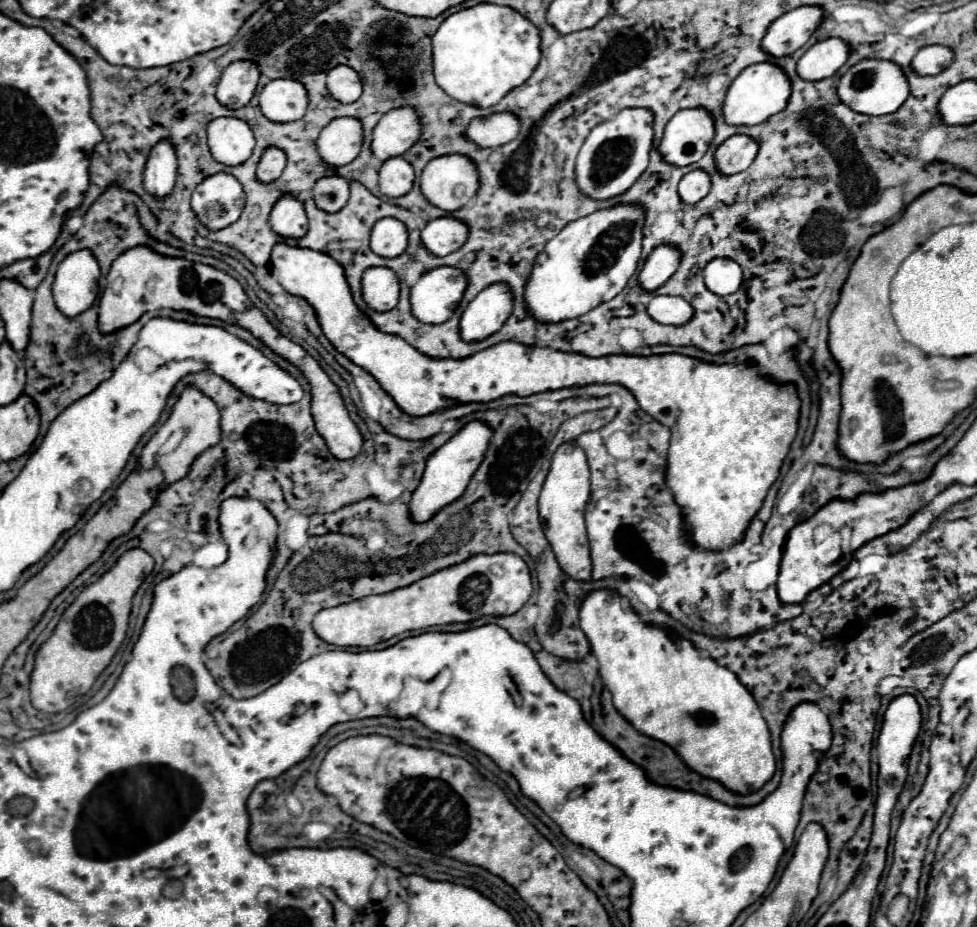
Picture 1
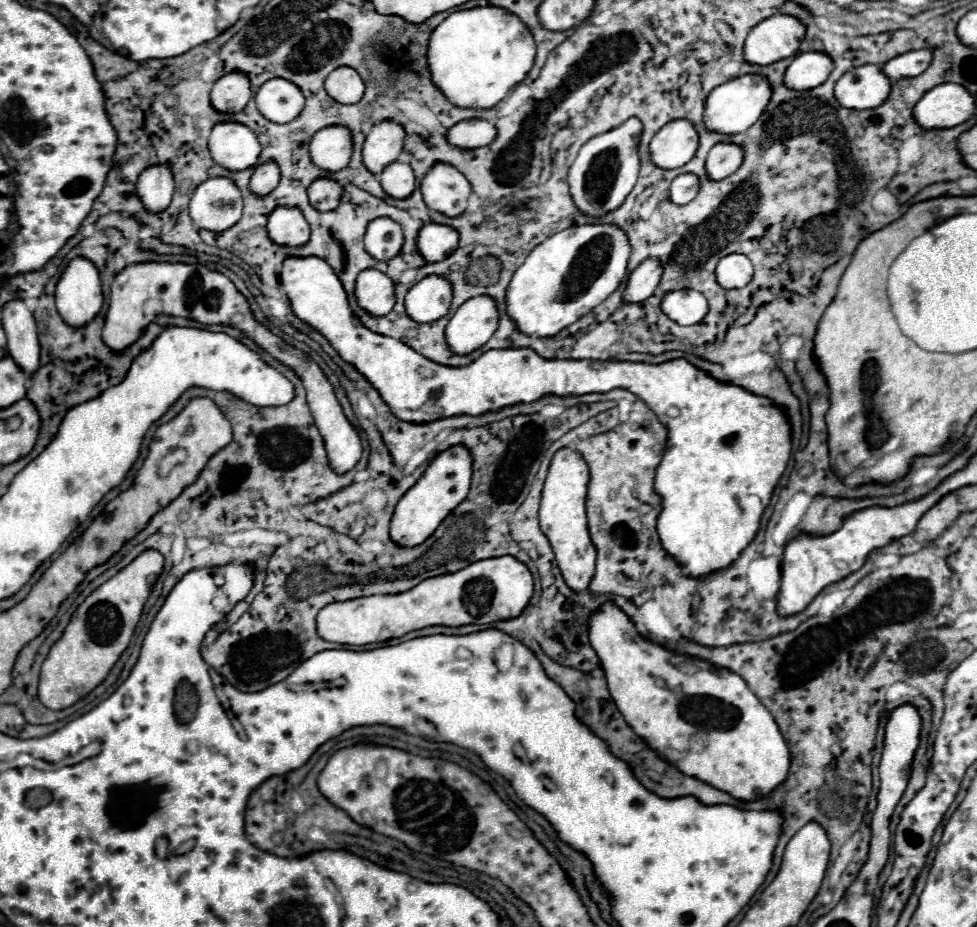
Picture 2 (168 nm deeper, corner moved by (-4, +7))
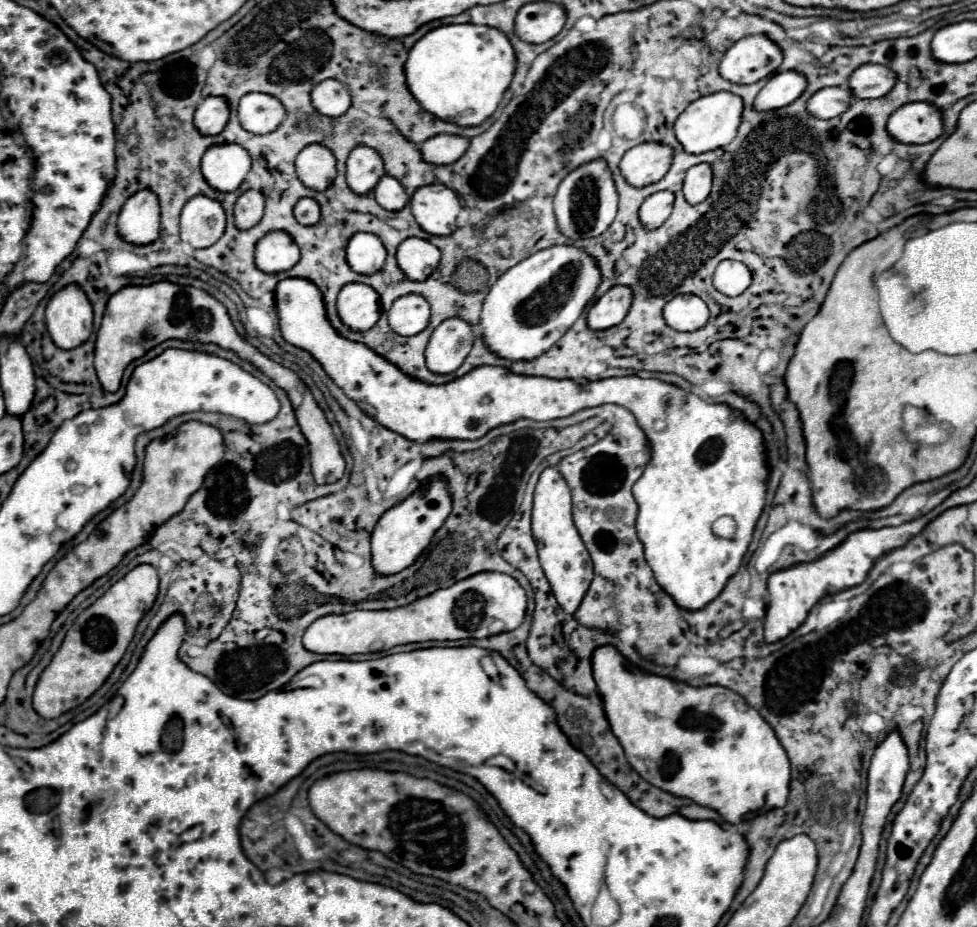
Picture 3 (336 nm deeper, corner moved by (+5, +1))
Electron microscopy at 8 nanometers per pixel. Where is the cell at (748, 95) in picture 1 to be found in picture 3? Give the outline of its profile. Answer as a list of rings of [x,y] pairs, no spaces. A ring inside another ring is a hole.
[[[716,92],[702,96],[694,100],[676,120],[674,124],[676,138],[684,144],[684,150],[688,150],[690,154],[702,154],[708,150],[722,148],[724,144],[730,144],[736,138],[738,126],[742,122],[742,110],[744,110],[742,98],[732,92]]]

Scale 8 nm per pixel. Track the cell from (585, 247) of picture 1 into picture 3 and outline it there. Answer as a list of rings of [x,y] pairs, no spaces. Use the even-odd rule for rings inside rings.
[[[562,244],[538,250],[504,272],[490,288],[480,318],[486,346],[510,360],[538,358],[580,318],[600,282],[600,266],[584,248]]]

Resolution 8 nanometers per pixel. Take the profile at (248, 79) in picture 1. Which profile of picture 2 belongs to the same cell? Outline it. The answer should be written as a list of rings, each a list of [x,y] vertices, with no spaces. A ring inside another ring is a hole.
[[[231,72],[219,78],[211,90],[211,106],[223,114],[237,114],[251,98],[249,80],[241,72]]]

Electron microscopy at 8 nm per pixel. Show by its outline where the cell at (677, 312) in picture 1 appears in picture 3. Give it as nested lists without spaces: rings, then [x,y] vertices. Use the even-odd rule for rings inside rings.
[[[680,294],[664,306],[664,320],[678,332],[694,332],[710,318],[706,304],[694,294]]]

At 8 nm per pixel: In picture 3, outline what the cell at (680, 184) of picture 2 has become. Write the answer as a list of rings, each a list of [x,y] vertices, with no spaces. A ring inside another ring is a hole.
[[[670,190],[656,192],[648,196],[640,206],[640,222],[646,228],[658,228],[670,216],[672,208],[674,208],[674,192]]]

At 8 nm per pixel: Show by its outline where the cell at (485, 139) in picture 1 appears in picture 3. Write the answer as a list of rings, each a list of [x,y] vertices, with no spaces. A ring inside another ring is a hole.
[[[438,134],[438,136],[432,136],[426,142],[422,142],[420,152],[424,154],[426,162],[440,166],[440,164],[456,162],[468,150],[468,146],[470,146],[470,142],[462,136]]]

